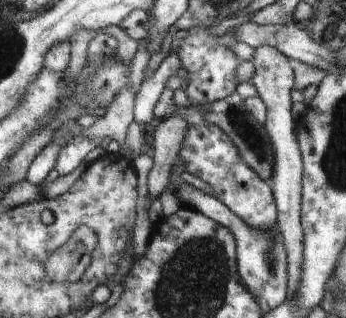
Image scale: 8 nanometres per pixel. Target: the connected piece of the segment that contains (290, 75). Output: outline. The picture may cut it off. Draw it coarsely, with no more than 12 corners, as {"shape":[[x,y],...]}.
{"shape":[[268,44],[252,83],[267,107],[271,184],[288,251],[289,295],[301,286],[303,163],[291,114],[294,72]]}

